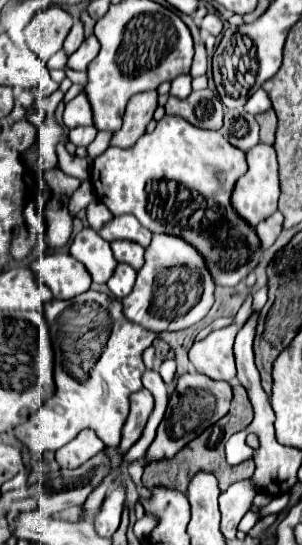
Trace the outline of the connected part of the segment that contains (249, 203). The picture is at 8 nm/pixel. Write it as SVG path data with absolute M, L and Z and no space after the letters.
M256 145L256 149L250 149L246 153L248 157L248 173L240 177L236 183L236 189L232 193L232 203L236 205L236 211L250 223L258 225L262 219L270 217L276 211L278 205L278 195L280 195L280 185L278 185L278 161L276 161L276 151L272 145Z

